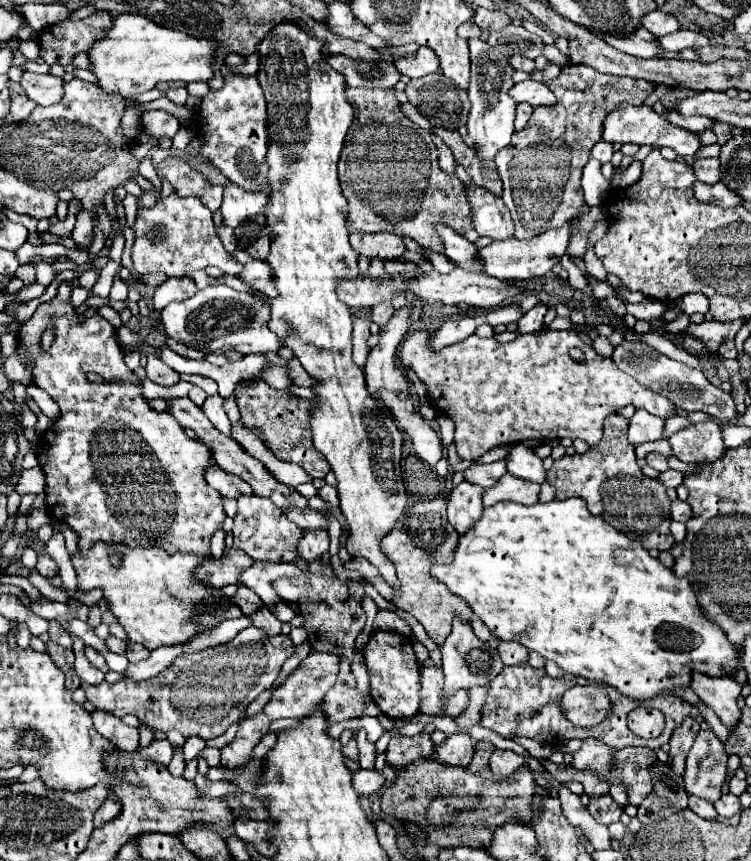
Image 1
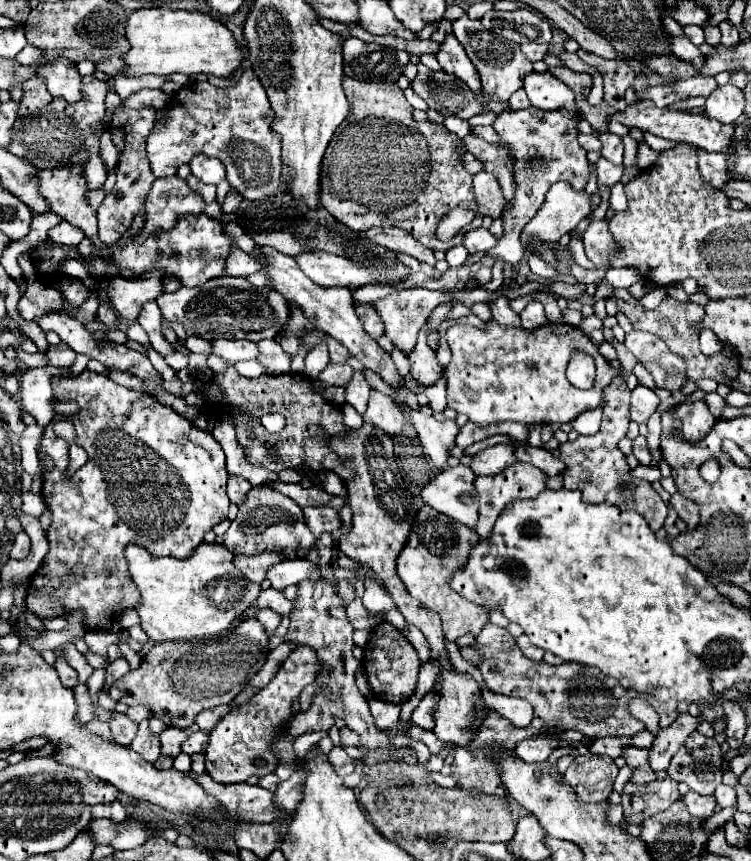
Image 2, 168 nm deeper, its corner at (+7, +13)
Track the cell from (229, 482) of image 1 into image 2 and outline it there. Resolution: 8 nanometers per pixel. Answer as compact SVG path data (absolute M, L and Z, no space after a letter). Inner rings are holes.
M230 476L228 478L228 498L230 502L234 502L236 506L244 504L246 500L246 494L250 492L250 482L244 480L244 478L238 478L238 476Z

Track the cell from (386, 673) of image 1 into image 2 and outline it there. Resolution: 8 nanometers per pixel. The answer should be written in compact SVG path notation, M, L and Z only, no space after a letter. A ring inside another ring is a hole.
M382 622L372 630L370 642L364 652L362 668L368 676L372 694L384 702L394 702L402 704L414 694L414 684L418 680L418 670L420 670L420 658L414 650L414 646L402 636L400 630L396 630L392 624Z

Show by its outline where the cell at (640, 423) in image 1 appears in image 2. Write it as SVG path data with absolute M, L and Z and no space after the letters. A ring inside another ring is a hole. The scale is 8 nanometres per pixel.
M636 386L632 390L632 404L630 404L630 418L636 424L646 424L646 420L654 414L660 400L654 390L646 386Z

